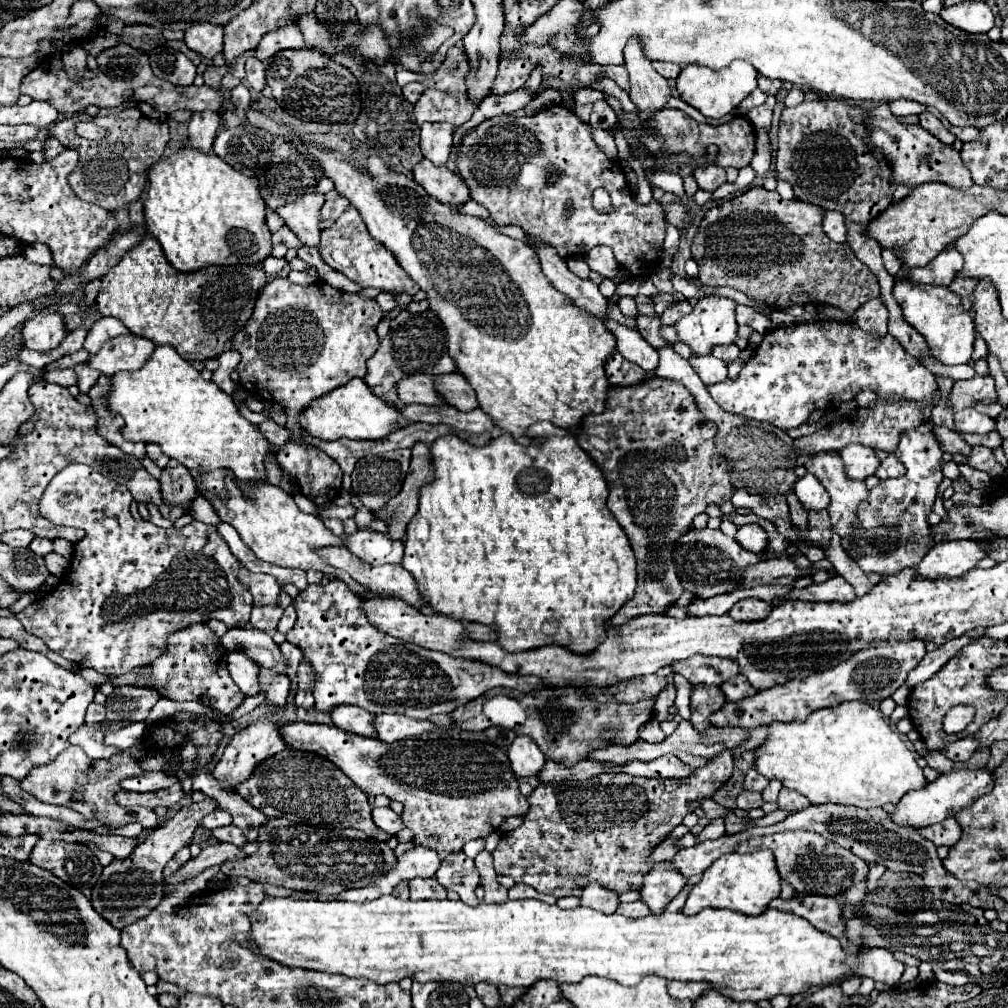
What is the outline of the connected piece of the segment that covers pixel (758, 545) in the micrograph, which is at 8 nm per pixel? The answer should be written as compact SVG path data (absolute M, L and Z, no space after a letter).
M745 524L745 526L739 526L739 530L735 534L735 540L745 550L751 550L751 552L759 554L767 546L767 532L759 524Z

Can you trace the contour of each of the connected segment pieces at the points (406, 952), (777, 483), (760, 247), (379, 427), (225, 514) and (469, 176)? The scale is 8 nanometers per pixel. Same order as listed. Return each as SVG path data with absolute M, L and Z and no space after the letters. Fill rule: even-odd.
M381 896L377 900L371 902L363 902L363 904L353 904L353 902L337 902L337 900L329 900L329 902L321 902L321 900L295 900L295 898L265 898L259 904L259 910L253 912L251 918L251 938L253 944L247 942L245 936L237 936L237 942L245 944L245 946L253 946L259 948L261 954L287 964L291 968L299 966L299 968L309 968L309 970L319 970L319 972L331 972L331 974L343 974L343 976L351 976L351 978L367 978L375 984L389 984L389 982L399 982L401 978L411 978L417 982L457 982L463 986L475 986L479 982L487 982L493 986L523 986L529 988L539 980L555 980L559 984L567 982L567 984L575 984L581 982L585 976L593 974L593 976L605 976L611 978L623 986L637 986L637 982L641 982L645 976L661 976L667 980L705 980L705 982L713 982L713 988L717 992L721 992L723 996L735 1000L735 1002L759 1002L759 1000L769 1000L777 994L787 994L787 996L795 996L801 992L807 992L811 986L823 986L829 982L841 982L845 974L857 974L863 978L873 978L875 982L885 982L885 984L897 984L903 976L905 964L895 960L893 954L885 948L871 948L865 950L861 954L845 954L839 940L833 940L833 936L817 932L805 918L789 914L789 912L779 912L779 910L765 910L759 916L745 916L745 914L737 914L731 910L721 910L721 908L705 908L699 914L687 916L683 912L665 912L665 914L649 914L643 918L625 918L621 914L601 914L593 908L583 908L577 906L573 910L563 910L557 904L545 904L541 900L507 900L503 904L485 904L481 902L479 906L469 906L461 900L401 900L395 896Z
M640 315L636 318L637 330L639 334L653 346L659 350L659 368L655 370L655 374L659 378L667 378L667 380L675 380L675 382L681 382L689 392L691 396L695 398L695 404L699 408L699 412L703 414L703 418L707 422L711 422L715 428L717 428L717 434L715 434L715 446L717 446L717 452L719 454L727 454L725 456L725 462L727 462L727 472L731 476L731 484L733 488L743 488L747 490L749 494L759 494L759 496L787 496L795 482L797 482L797 474L795 474L795 468L797 468L797 448L795 448L795 440L781 428L777 426L771 426L771 424L759 424L759 422L753 422L745 416L739 416L739 414L733 414L733 412L727 412L723 410L721 406L717 406L717 402L709 396L705 384L701 382L701 378L695 374L695 370L691 368L689 360L683 360L679 354L673 352L671 344L665 342L663 338L659 338L659 316ZM731 454L743 454L739 458L731 458Z
M753 186L753 188L745 190L743 194L735 196L733 200L725 200L725 202L717 204L717 206L709 208L709 210L705 212L705 216L703 216L703 220L701 220L701 224L699 224L699 232L695 234L695 240L693 240L693 244L691 244L691 254L693 254L693 258L695 258L697 264L699 264L699 280L701 280L701 284L705 284L705 286L731 286L731 288L741 290L743 294L747 294L751 300L757 300L759 304L771 306L771 310L779 310L779 308L783 308L783 304L787 304L787 302L791 300L791 302L797 302L797 304L807 304L807 302L811 302L811 304L829 304L829 306L835 306L835 308L843 310L847 316L853 316L855 310L857 310L861 304L865 304L867 300L879 296L879 284L877 284L875 274L873 274L863 262L857 260L857 256L853 254L853 250L851 250L847 244L837 244L837 242L827 240L827 234L823 232L823 226L821 226L821 224L823 224L823 216L825 216L825 210L821 210L821 208L815 206L815 204L807 204L807 202L801 202L801 200L797 200L797 198L783 200L777 192L767 192L767 190L761 188L761 186ZM799 284L805 286L805 290L807 290L805 294L793 294L795 286L799 286Z
M353 378L345 386L339 386L337 390L317 398L301 412L301 428L307 430L311 436L319 440L339 440L339 438L351 438L351 440L381 440L389 436L391 432L401 430L399 420L403 418L401 410L393 404L387 404L383 398L371 392L371 388L365 384L363 378Z
M227 482L229 498L223 502L219 498L211 498L209 502L217 510L219 518L227 524L231 524L239 534L241 540L255 552L259 560L285 566L285 568L301 568L301 570L319 570L329 576L335 576L343 580L349 590L353 590L357 596L365 594L365 586L355 582L347 572L337 570L329 566L327 562L315 562L315 550L327 548L327 546L345 546L345 538L335 536L319 516L315 514L303 514L293 498L279 486L273 484L259 484L249 488L249 498L243 498L243 492L239 490L237 482Z
M549 106L547 110L541 110L539 114L533 114L533 116L513 116L513 114L509 114L509 116L495 116L493 120L487 120L485 124L487 124L487 126L485 126L485 132L483 132L483 126L479 126L479 128L481 128L481 134L479 134L479 128L473 128L473 130L469 130L469 132L461 138L459 146L455 146L455 148L457 148L457 160L455 160L455 162L457 162L457 170L459 170L461 178L465 178L465 182L469 184L471 198L477 200L479 204L483 204L483 206L489 210L491 220L493 220L495 224L499 224L499 226L509 226L509 224L521 226L521 228L523 228L529 236L533 236L535 240L545 242L547 246L553 246L561 258L571 258L571 256L583 258L583 256L587 256L587 252L589 252L591 248L595 248L595 246L599 246L599 244L605 244L605 246L609 246L609 248L613 250L617 264L621 264L623 268L627 268L627 270L631 272L631 276L651 276L651 274L655 272L657 260L655 260L653 248L655 248L657 244L661 244L663 238L665 238L665 220L663 220L663 218L665 218L665 212L663 212L663 208L659 206L659 202L655 202L655 200L651 200L651 204L647 204L647 206L635 202L635 198L633 198L633 194L631 194L631 190L629 190L629 186L627 186L627 180L625 180L625 176L623 176L623 170L621 170L621 168L613 168L613 162L611 162L611 160L605 156L605 152L595 144L595 140L593 140L593 136L591 136L591 126L589 126L589 124L585 124L581 118L577 118L577 116L575 116L571 110L567 110L565 106ZM595 188L605 188L605 190L609 192L609 196L611 196L611 200L613 200L613 210L611 210L609 214L599 214L599 212L593 210L593 206L591 206L591 196L593 196L593 190L595 190Z

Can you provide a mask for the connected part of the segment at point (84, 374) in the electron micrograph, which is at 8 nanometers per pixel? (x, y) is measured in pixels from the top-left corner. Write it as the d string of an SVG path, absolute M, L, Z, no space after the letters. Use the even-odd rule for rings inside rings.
M85 363L81 364L81 366L75 366L75 372L77 372L77 388L83 394L87 394L91 390L93 382L97 382L97 378L101 376L101 372L91 370L89 366L85 366Z

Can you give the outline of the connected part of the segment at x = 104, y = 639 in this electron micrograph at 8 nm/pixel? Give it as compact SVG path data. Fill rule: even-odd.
M69 464L67 468L63 468L53 480L51 484L47 486L41 502L39 502L39 510L45 518L49 518L51 522L55 524L61 524L61 526L79 526L87 532L87 536L83 540L79 540L75 544L75 556L71 560L71 570L69 574L63 576L59 588L53 588L43 600L39 602L33 602L29 604L23 612L17 614L19 622L23 624L23 628L33 634L33 636L39 636L47 646L49 650L61 654L63 658L75 662L77 666L87 666L87 668L95 668L99 674L105 674L105 676L119 676L119 674L127 674L131 672L133 668L137 666L143 666L145 662L153 662L157 660L161 654L165 654L165 648L167 648L167 638L169 634L177 632L177 630L183 630L185 626L191 626L191 624L205 624L209 622L211 618L217 618L221 622L225 622L229 628L243 628L247 622L249 622L249 614L251 614L251 608L253 608L253 600L251 600L251 594L237 582L237 570L239 570L239 564L235 562L237 558L233 558L229 546L225 546L225 540L217 534L215 526L211 524L203 524L199 520L193 520L191 524L183 526L183 528L159 528L155 524L149 524L149 522L135 522L131 512L129 512L129 506L131 506L131 500L133 496L129 494L129 490L125 488L125 484L119 484L107 476L103 476L101 472L93 470L91 466L85 466L85 464Z

